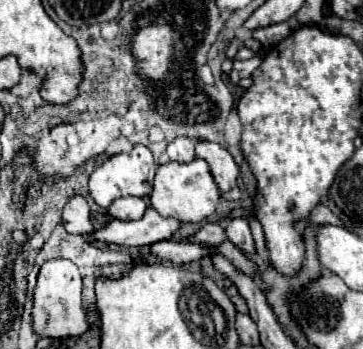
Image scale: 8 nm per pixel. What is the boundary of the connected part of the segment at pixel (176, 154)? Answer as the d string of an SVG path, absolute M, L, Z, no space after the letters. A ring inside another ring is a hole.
M175 138L169 146L167 146L167 156L173 162L181 162L187 164L195 158L195 144L197 140L193 138Z

